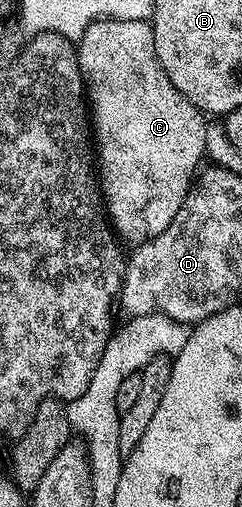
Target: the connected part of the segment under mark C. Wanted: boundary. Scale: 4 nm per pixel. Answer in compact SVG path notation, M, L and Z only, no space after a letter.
M96 20L87 26L76 49L87 89L87 104L91 109L95 164L99 169L99 187L108 219L114 233L126 245L145 244L171 226L171 218L179 214L183 198L187 198L189 189L193 187L197 163L205 156L206 117L201 109L183 98L175 86L171 86L167 70L159 66L159 58L155 54L155 34L150 21Z

